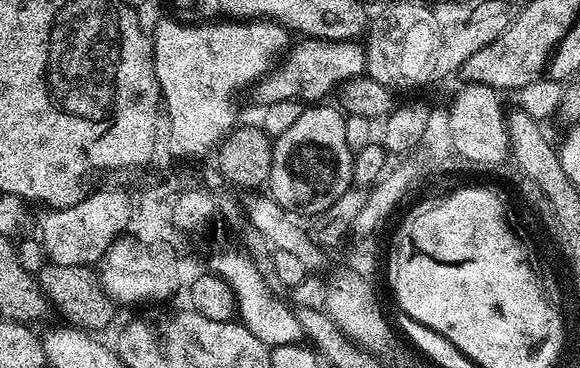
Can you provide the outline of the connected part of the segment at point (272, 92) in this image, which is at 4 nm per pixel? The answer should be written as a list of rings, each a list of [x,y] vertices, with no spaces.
[[[306,38],[298,47],[290,46],[284,58],[252,88],[253,99],[258,105],[288,99],[321,101],[328,91],[336,92],[346,80],[363,74],[366,74],[365,49],[360,42],[351,39]]]

